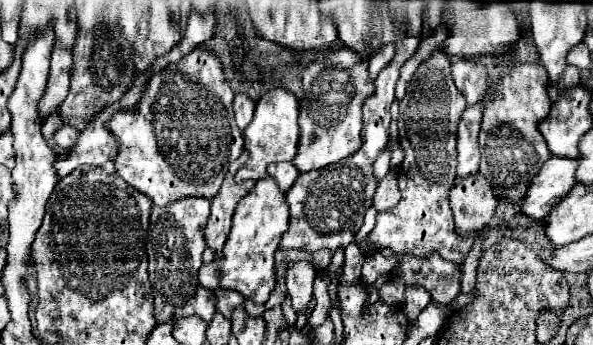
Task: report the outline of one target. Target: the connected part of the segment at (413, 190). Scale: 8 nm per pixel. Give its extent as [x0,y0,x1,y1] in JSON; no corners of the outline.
[369,50,475,264]

